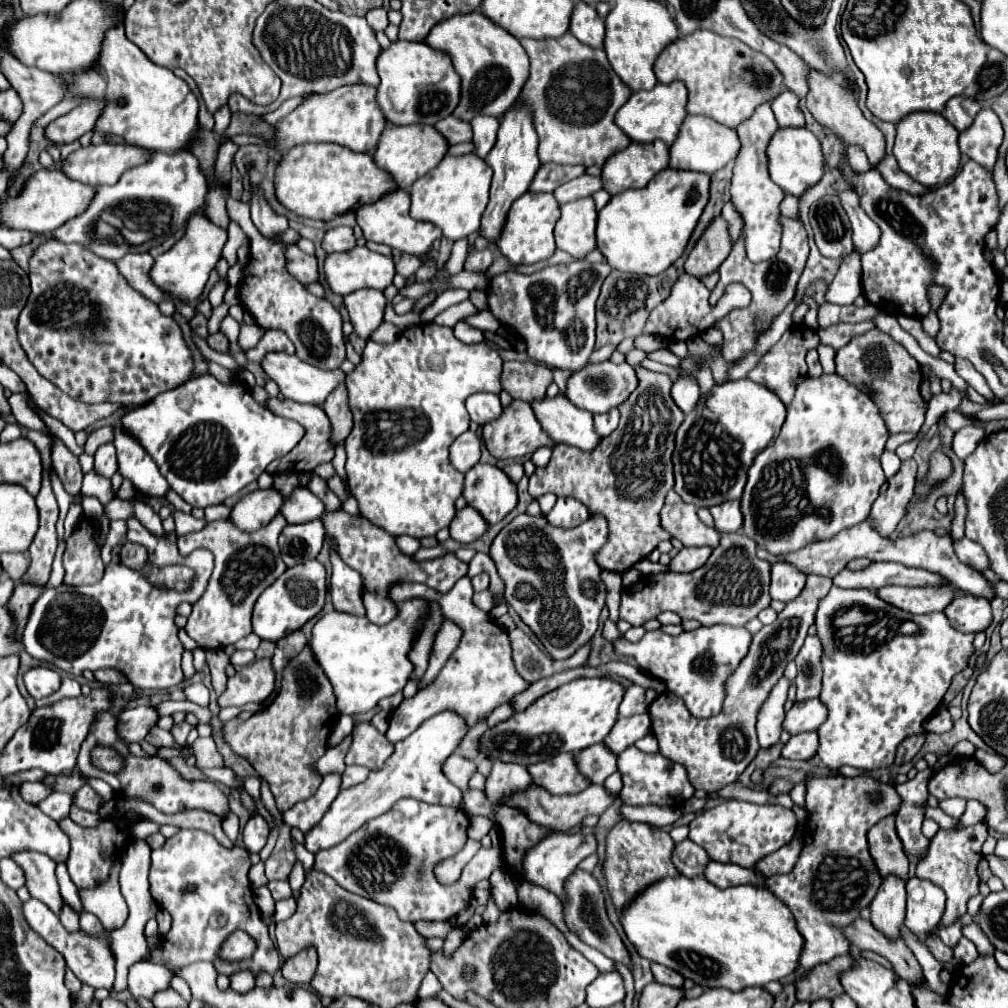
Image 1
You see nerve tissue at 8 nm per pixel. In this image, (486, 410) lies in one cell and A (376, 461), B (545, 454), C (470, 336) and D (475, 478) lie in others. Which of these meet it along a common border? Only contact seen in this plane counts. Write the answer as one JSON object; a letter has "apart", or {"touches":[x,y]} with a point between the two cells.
{"A":{"touches":[471,395]},"B":"apart","C":"apart","D":"apart"}

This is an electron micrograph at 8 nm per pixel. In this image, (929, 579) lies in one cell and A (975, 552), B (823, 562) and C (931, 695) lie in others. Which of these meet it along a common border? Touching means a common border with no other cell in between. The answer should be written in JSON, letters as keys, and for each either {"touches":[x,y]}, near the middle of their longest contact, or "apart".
{"A":"apart","B":{"touches":[915,567]},"C":{"touches":[854,588]}}

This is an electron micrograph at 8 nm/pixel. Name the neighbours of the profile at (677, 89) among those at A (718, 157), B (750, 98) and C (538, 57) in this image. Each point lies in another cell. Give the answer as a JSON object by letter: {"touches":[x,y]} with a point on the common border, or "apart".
{"A":{"touches":[678,131]},"B":{"touches":[685,88]},"C":{"touches":[616,122]}}

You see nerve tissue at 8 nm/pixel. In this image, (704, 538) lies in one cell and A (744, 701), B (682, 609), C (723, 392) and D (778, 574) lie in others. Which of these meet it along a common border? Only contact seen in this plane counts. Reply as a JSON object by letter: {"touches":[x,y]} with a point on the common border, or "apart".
{"A":"apart","B":{"touches":[719,541]},"C":{"touches":[690,503]},"D":"apart"}

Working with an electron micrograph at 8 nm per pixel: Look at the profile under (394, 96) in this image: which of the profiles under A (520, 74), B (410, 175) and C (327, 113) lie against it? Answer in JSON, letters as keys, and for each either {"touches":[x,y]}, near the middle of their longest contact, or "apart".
{"A":{"touches":[452,67]},"B":{"touches":[411,123]},"C":{"touches":[380,106]}}

